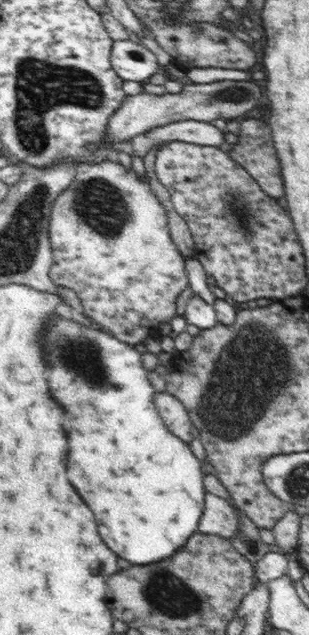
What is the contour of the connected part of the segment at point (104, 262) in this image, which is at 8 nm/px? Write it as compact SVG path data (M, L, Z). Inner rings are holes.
M114 157L104 159L100 161L100 164L83 164L79 166L76 177L67 190L64 190L54 200L51 210L48 228L53 254L52 266L49 272L52 282L56 286L70 288L72 292L76 292L78 298L82 300L84 314L92 318L92 323L96 322L98 326L102 326L104 330L108 330L110 334L114 334L116 339L135 346L138 343L142 343L148 335L151 337L158 336L158 324L160 322L170 322L176 316L176 302L178 297L181 296L181 292L184 292L184 289L189 284L188 273L186 273L186 267L184 267L186 258L180 253L180 250L174 244L174 240L172 240L166 210L162 206L162 202L156 197L156 194L152 192L150 184L146 181L141 181L138 174L135 174L132 169L124 168Z

